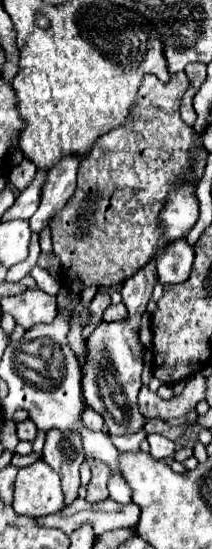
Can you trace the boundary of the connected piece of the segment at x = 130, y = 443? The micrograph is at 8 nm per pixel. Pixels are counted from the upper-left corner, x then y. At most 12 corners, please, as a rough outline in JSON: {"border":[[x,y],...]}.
{"border":[[144,430],[134,436],[112,436],[120,452],[138,452],[146,438]]}

